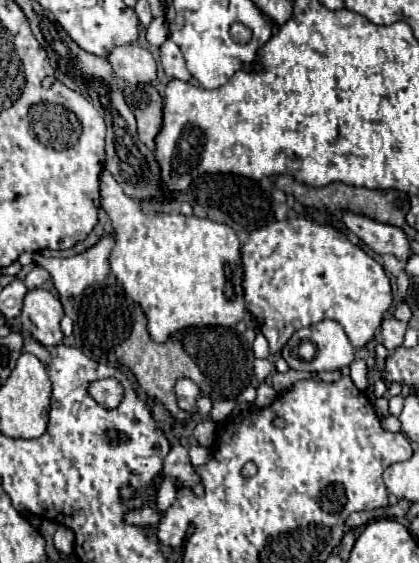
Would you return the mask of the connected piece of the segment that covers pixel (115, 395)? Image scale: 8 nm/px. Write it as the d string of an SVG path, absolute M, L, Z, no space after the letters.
M98 380L90 386L90 394L100 406L114 409L122 400L122 386L116 380Z

